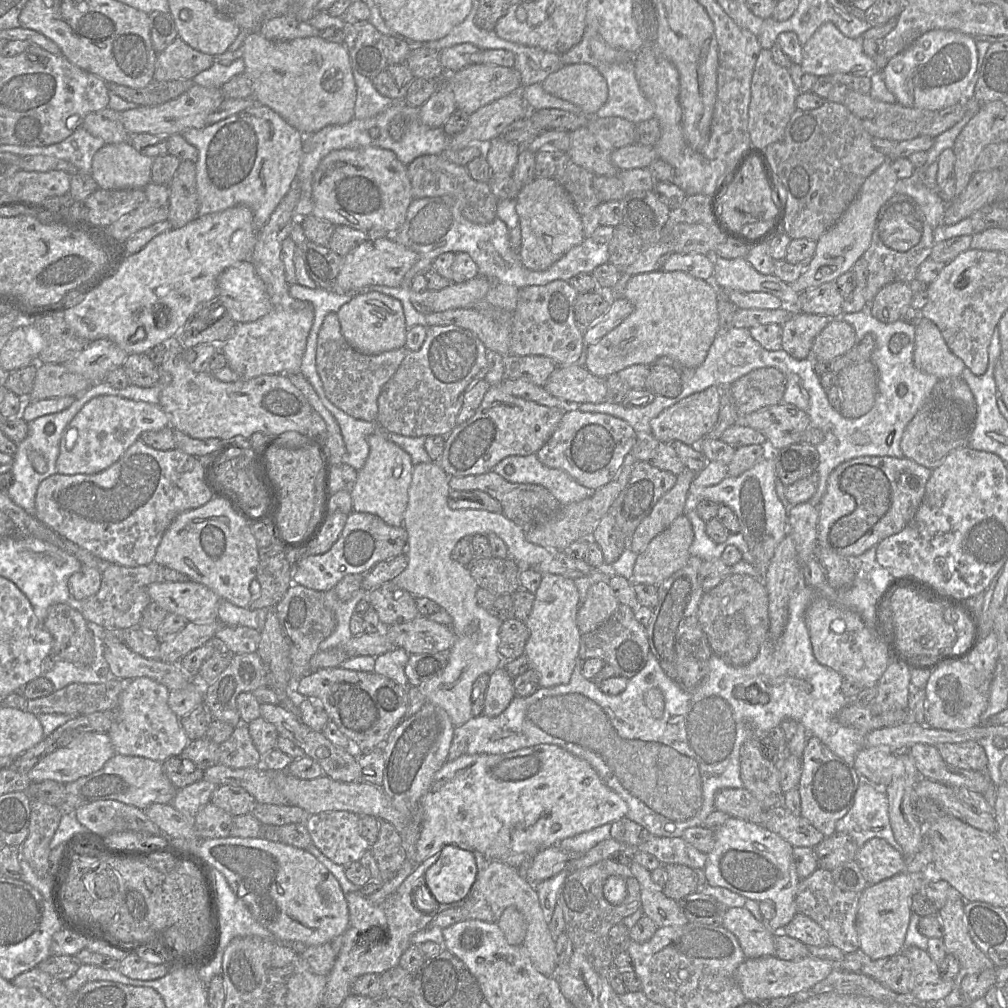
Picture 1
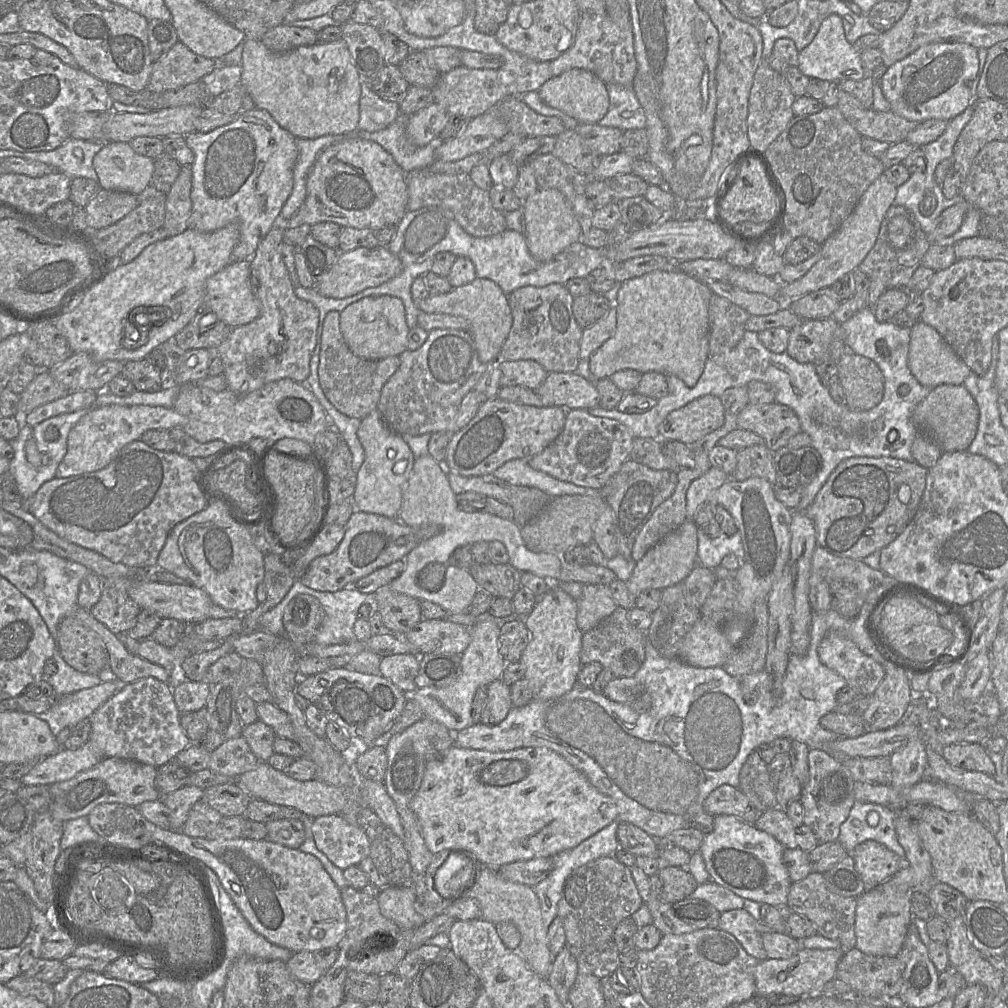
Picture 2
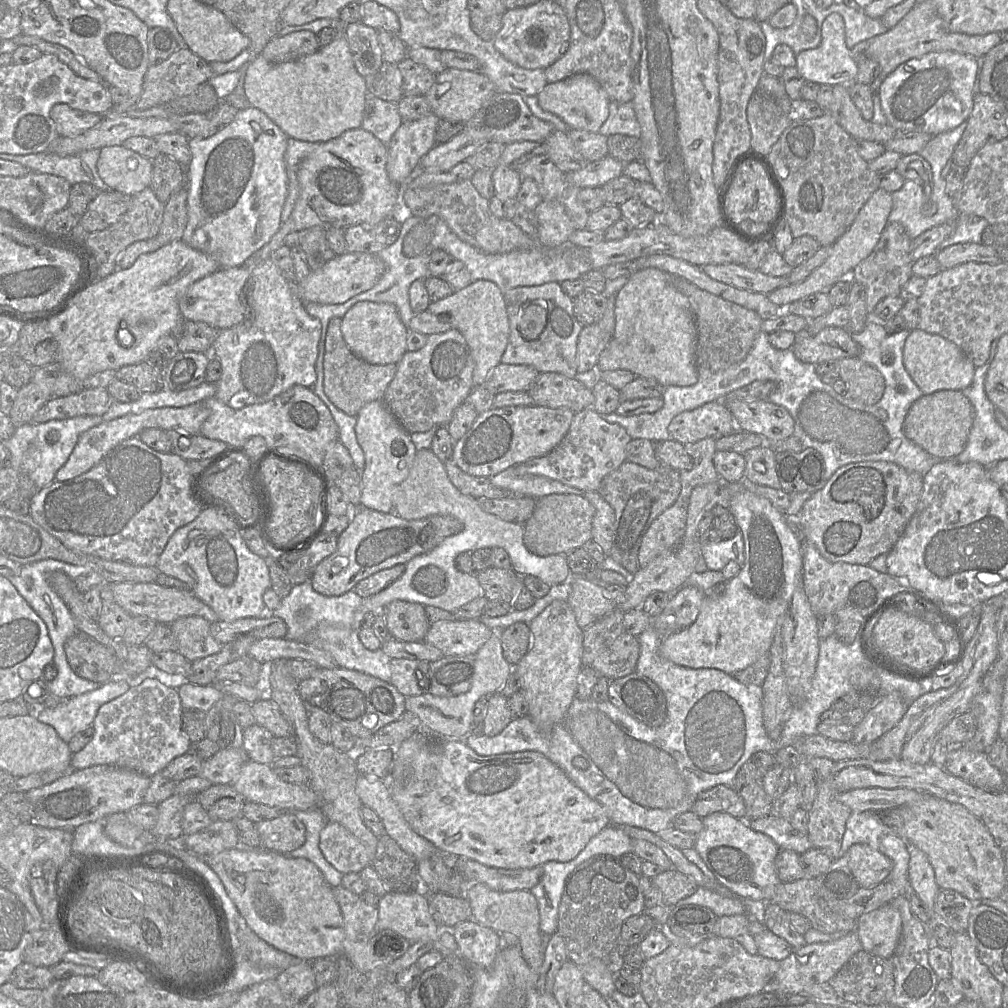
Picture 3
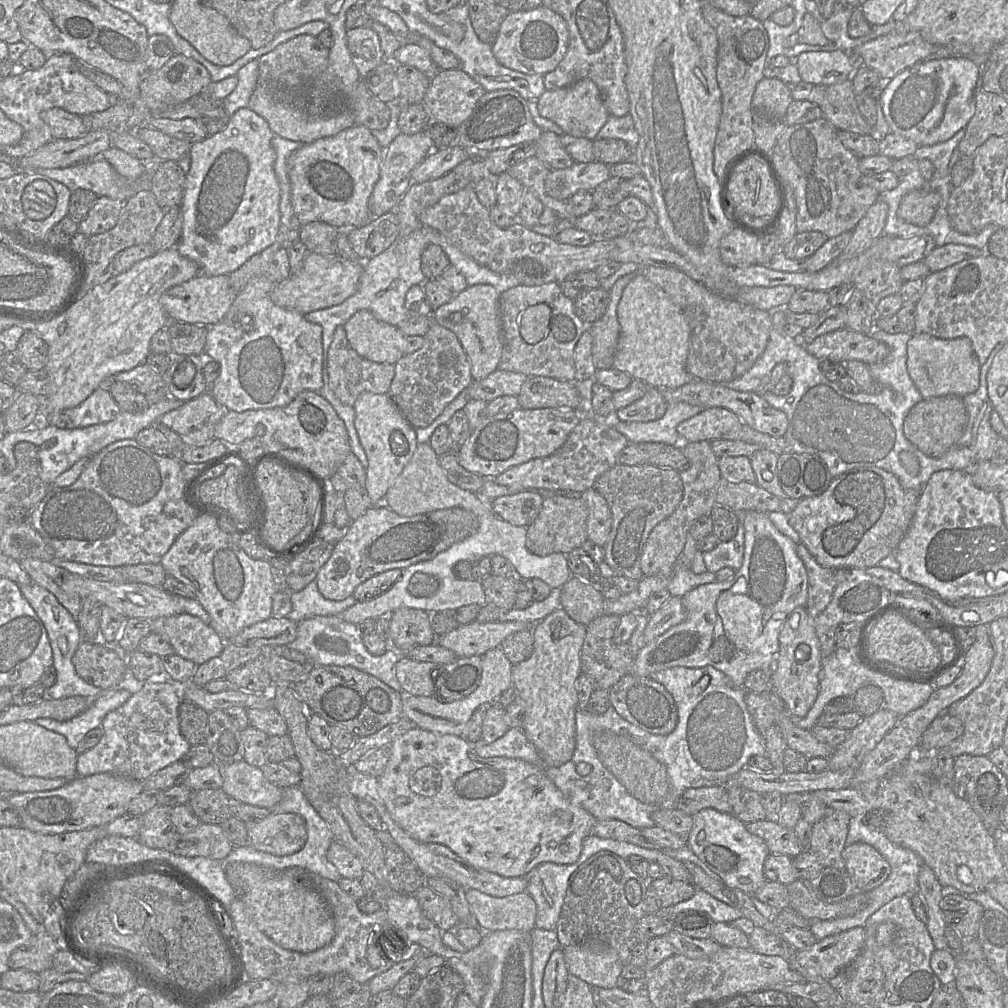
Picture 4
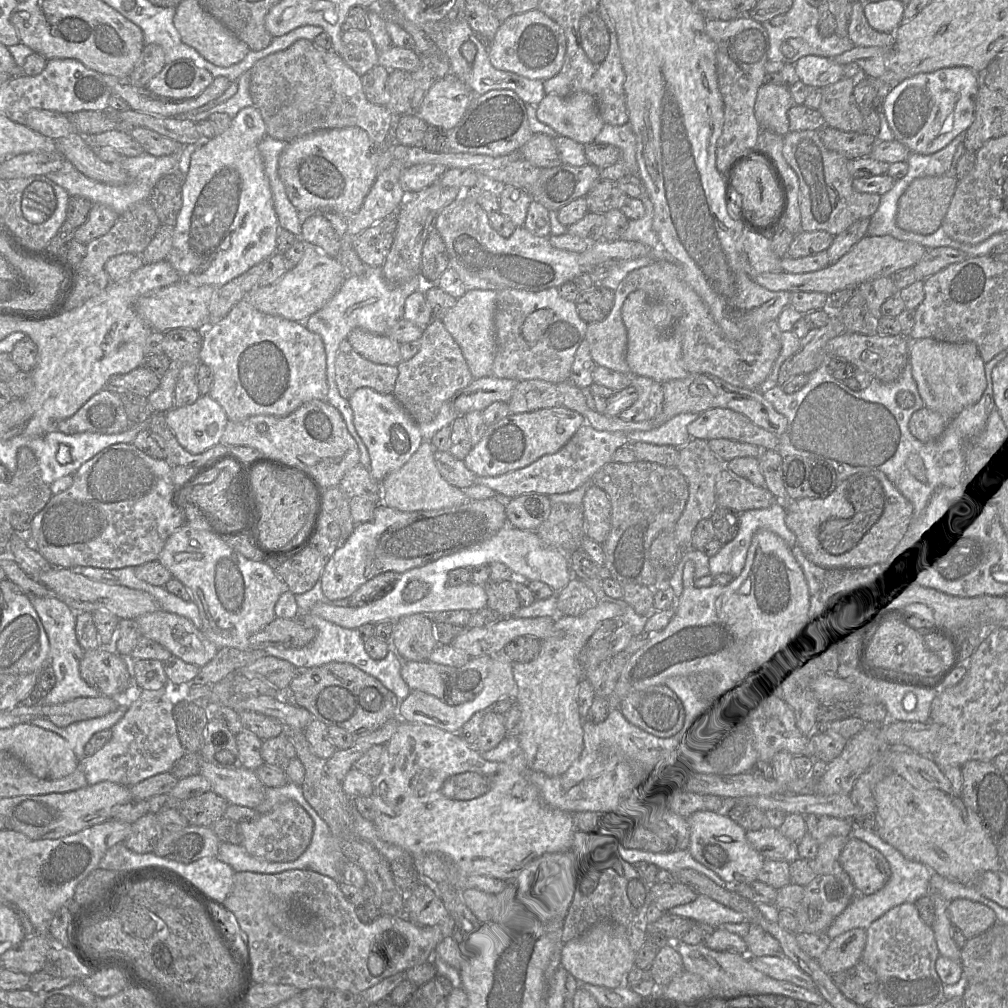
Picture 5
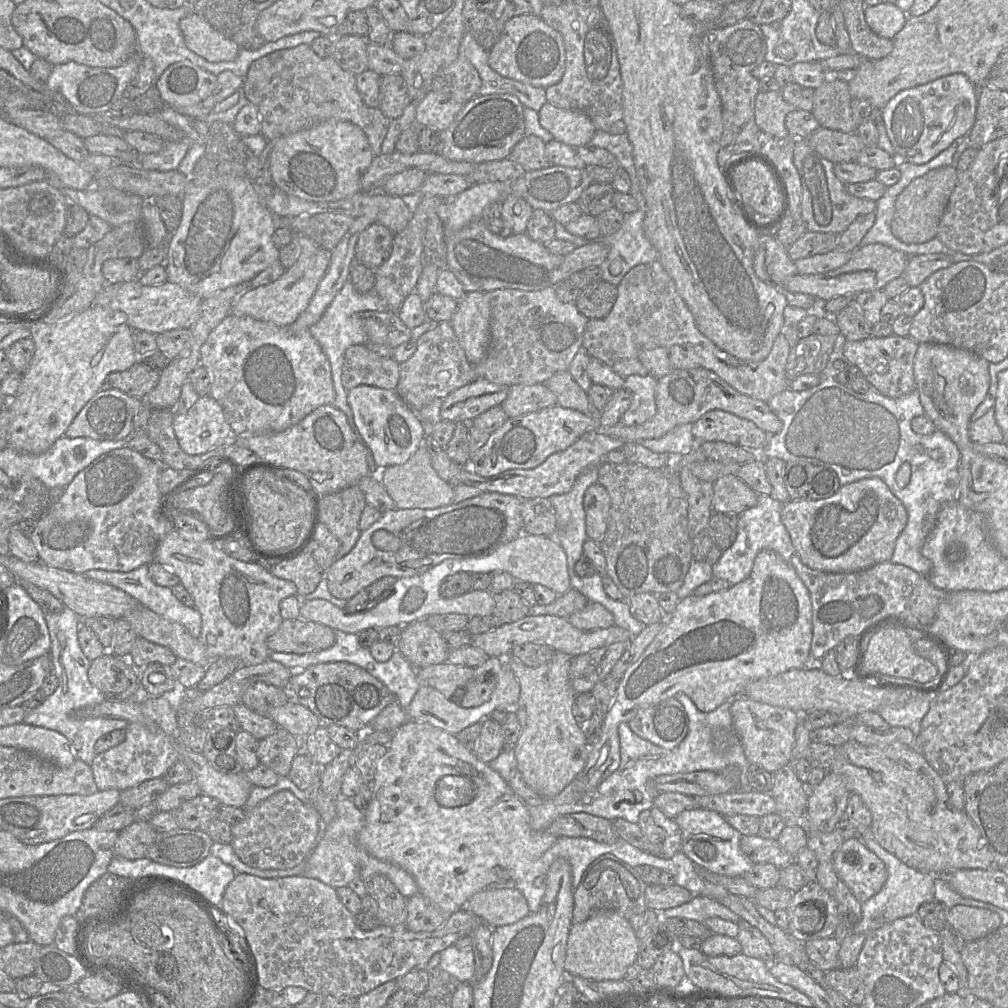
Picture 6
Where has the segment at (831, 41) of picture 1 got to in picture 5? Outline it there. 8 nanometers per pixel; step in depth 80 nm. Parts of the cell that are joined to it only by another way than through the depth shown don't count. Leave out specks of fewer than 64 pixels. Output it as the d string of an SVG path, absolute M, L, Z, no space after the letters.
M803 56L794 66L799 80L807 86L823 88L844 77L843 66L828 57Z

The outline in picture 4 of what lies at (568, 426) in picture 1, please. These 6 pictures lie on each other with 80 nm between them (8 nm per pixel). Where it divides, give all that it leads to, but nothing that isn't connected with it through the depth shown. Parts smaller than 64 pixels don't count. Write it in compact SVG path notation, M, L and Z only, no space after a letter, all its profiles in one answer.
M582 415L565 443L553 454L509 468L493 480L501 486L519 491L562 490L581 493L593 488L596 479L618 463L620 452L628 444L628 439L611 424Z

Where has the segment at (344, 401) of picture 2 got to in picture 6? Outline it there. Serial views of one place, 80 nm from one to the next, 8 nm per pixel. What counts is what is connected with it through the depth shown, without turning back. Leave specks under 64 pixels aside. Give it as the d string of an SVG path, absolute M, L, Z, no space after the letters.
M352 345L344 353L342 384L349 392L360 385L394 391L400 377L400 364L392 357L381 357L367 345Z

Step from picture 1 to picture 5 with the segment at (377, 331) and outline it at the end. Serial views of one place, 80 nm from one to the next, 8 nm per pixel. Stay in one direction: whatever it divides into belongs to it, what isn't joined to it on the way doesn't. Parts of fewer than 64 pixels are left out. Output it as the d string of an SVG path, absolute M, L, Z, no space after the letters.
M355 328L347 339L357 353L373 363L397 367L402 361L401 344L385 334L375 334L362 328Z

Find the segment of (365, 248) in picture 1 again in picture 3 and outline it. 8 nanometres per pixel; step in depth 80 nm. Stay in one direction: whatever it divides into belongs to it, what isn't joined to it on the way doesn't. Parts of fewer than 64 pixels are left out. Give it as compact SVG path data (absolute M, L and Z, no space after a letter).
M345 252L327 261L321 268L311 271L301 282L294 284L298 297L303 302L341 304L350 298L371 289L385 271L385 264L377 254Z

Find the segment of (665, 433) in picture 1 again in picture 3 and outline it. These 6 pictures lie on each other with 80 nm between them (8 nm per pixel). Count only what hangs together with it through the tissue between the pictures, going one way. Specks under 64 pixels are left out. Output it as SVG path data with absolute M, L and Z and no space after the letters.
M712 401L676 415L668 426L673 440L683 445L704 438L720 438L738 430L734 417L723 401Z

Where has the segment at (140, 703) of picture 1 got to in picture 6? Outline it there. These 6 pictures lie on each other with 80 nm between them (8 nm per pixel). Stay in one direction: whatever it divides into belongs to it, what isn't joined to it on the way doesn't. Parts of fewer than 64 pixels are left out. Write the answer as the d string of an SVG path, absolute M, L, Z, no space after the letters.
M162 696L146 697L142 702L142 711L159 725L159 731L151 732L139 723L129 723L125 729L125 740L121 744L96 755L91 769L100 791L124 791L145 781L164 777L178 761L178 753L174 747L174 738L178 737L177 711Z

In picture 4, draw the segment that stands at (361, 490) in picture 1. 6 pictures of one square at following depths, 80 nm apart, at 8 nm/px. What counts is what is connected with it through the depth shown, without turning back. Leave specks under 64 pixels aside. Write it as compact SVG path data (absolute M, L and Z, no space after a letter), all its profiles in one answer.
M362 393L354 404L355 428L367 459L366 492L372 506L384 504L388 489L393 485L417 449L416 429L399 411L388 394Z

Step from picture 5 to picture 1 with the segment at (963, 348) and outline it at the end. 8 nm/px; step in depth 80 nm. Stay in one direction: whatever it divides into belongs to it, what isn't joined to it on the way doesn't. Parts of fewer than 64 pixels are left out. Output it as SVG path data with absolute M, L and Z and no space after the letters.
M923 318L915 327L914 365L938 379L961 377L964 362L947 346L938 327Z

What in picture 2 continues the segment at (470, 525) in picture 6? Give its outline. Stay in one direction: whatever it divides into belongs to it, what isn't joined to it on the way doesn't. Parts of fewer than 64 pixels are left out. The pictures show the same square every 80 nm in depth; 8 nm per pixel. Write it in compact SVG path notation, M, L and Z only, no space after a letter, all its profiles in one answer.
M355 511L345 525L345 534L339 546L332 553L314 559L300 582L321 592L342 590L379 568L405 560L411 550L439 532L440 527L434 524L410 527L399 519Z

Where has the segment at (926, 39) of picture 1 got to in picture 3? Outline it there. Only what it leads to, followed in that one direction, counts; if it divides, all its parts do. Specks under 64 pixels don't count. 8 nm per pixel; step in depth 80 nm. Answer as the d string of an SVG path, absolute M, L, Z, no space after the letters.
M954 51L930 52L899 65L885 76L878 90L888 124L899 133L922 132L932 136L956 128L967 121L972 112L977 68L978 59Z

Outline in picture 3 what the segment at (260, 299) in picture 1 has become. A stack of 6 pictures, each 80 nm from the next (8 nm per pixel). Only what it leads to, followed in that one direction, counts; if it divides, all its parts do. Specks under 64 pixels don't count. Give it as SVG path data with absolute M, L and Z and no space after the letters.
M246 265L219 268L194 282L180 300L180 311L185 320L205 322L218 329L226 329L246 321L250 311L246 302L245 286L250 275Z

